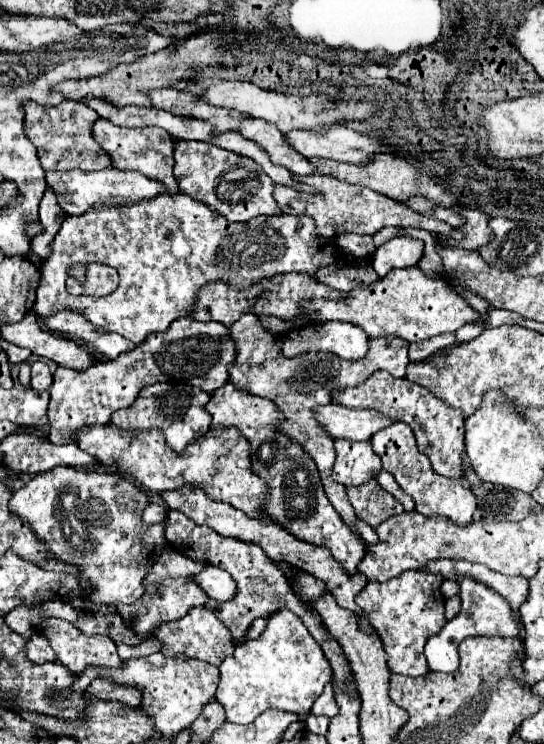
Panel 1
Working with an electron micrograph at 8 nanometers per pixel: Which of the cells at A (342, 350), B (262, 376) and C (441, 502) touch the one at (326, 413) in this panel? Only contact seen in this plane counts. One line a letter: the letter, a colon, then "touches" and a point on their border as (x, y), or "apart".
A: apart
B: touches (318, 422)
C: touches (380, 429)

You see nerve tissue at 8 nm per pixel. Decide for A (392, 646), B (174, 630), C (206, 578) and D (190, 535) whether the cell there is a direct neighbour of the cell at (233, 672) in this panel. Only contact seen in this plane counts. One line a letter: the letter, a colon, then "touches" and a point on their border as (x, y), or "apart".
A: apart
B: touches (227, 655)
C: apart
D: touches (309, 632)

